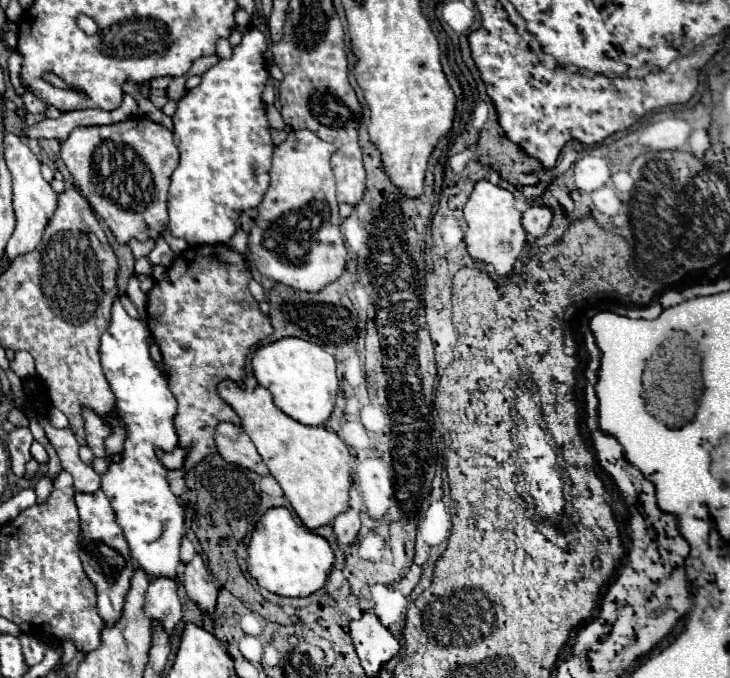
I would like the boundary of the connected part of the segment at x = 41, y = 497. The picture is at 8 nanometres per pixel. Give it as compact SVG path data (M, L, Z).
M44 476L44 478L38 482L38 486L36 486L36 498L38 498L36 502L42 504L42 502L48 498L50 490L52 490L52 480L50 480L48 476Z

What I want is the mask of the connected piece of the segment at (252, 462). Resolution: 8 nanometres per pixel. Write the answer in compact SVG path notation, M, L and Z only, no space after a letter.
M222 422L216 428L216 446L218 446L220 456L226 462L238 464L238 466L248 468L248 470L262 474L262 476L270 476L270 470L262 462L260 454L256 452L254 442L250 440L250 436L240 426Z

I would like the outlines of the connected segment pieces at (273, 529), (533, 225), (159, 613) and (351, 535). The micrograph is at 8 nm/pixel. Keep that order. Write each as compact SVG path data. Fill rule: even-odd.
M286 508L266 510L252 530L248 542L246 568L262 588L278 596L288 596L288 598L310 596L312 592L324 586L332 564L334 564L334 552L330 544L322 536L294 522L290 510Z
M530 206L522 216L522 224L532 238L544 236L552 224L552 210L548 206Z
M152 578L146 592L144 610L148 618L160 622L164 632L172 638L176 624L182 620L182 604L176 596L176 580Z
M352 508L340 516L336 516L334 524L332 524L336 542L340 546L352 546L358 538L358 530L360 530L360 516L358 512L354 512Z

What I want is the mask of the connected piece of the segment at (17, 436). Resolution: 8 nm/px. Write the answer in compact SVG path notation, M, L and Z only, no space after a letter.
M14 428L8 434L8 452L12 458L12 472L22 478L24 476L24 466L32 458L30 446L34 442L34 436L28 428Z

